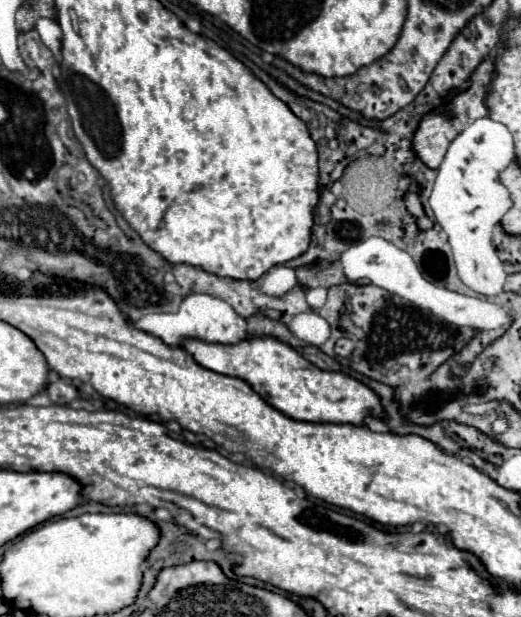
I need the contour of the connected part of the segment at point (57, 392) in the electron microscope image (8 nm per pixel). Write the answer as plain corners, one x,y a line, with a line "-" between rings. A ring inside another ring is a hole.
58,379
56,383
50,383
46,391
48,391
52,403
56,403
56,405
68,405
74,399
78,399
78,389
68,379

